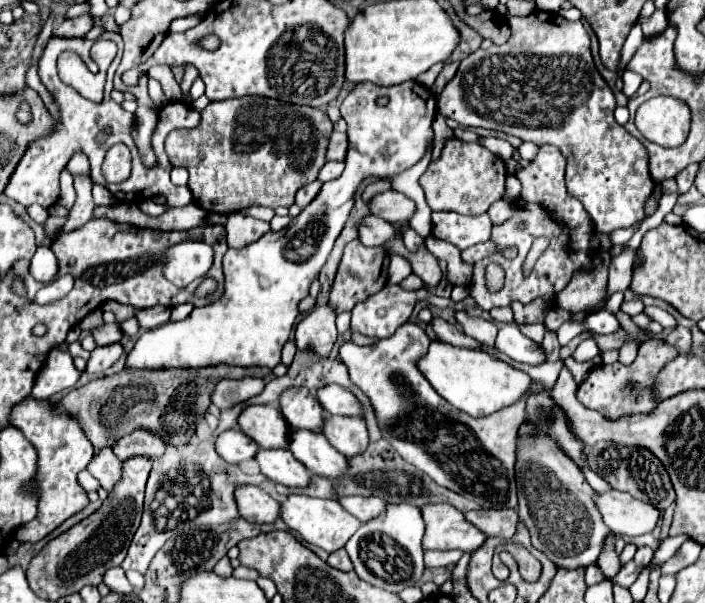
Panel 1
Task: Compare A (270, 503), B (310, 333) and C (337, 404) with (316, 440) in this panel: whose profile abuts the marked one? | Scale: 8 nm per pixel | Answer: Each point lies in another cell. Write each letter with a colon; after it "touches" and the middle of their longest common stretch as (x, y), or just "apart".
A: apart
B: apart
C: apart

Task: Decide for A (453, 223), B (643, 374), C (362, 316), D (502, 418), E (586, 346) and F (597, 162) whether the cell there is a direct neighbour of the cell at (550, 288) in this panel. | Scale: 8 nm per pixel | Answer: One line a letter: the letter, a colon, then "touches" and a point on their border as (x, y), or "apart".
A: touches (490, 232)
B: apart
C: touches (473, 299)
D: apart
E: apart
F: touches (566, 186)

